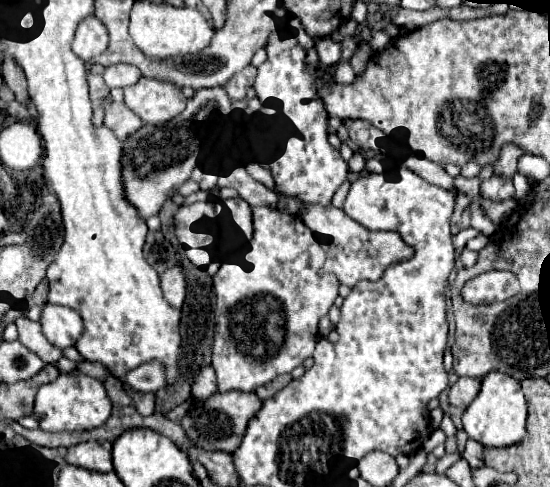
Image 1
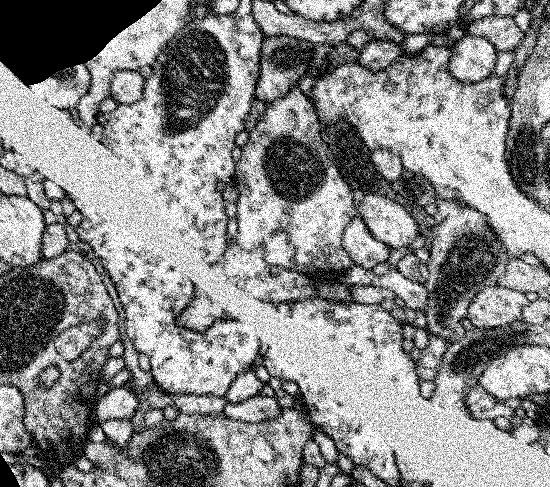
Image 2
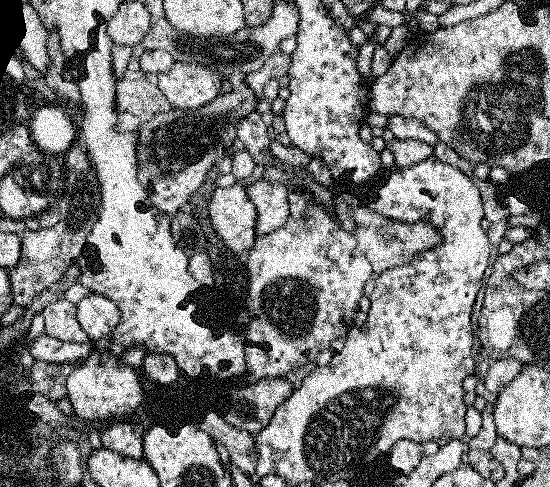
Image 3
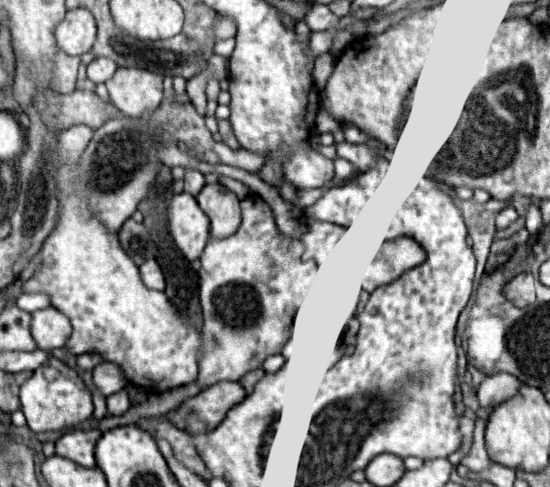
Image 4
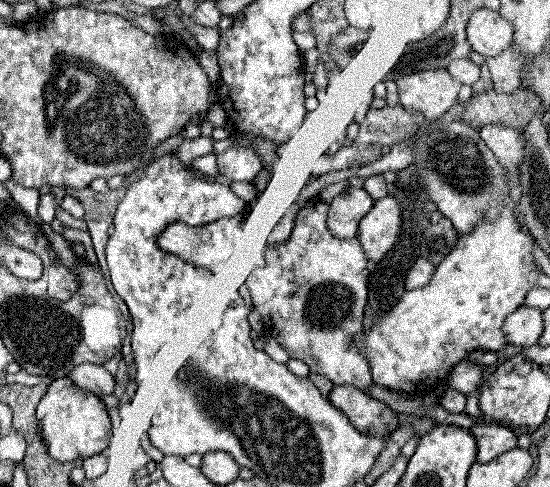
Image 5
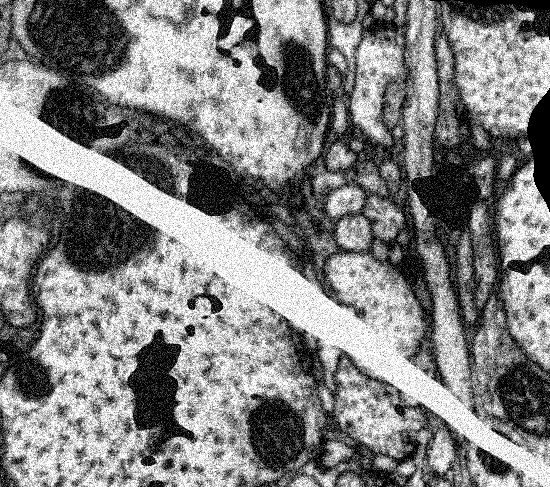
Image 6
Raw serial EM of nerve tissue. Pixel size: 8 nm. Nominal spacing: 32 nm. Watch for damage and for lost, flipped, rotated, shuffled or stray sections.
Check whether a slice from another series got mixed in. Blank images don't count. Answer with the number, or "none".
6

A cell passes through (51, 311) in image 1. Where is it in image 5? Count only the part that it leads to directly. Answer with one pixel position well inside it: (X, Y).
(521, 329)

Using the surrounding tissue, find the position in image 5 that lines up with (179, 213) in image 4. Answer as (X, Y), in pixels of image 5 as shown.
(391, 215)

